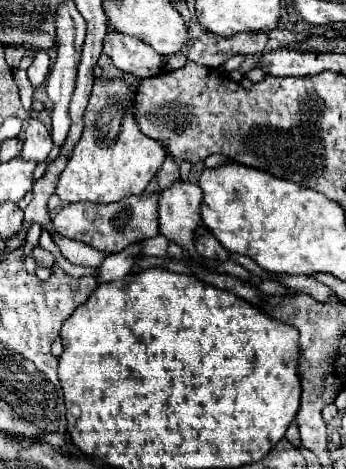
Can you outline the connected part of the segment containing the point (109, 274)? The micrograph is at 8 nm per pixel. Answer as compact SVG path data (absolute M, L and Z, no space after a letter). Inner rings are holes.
M132 244L126 250L118 252L118 254L110 254L104 264L98 268L98 282L112 282L118 278L124 278L128 274L128 270L132 268L132 260L136 256L142 254L142 246L140 244Z

